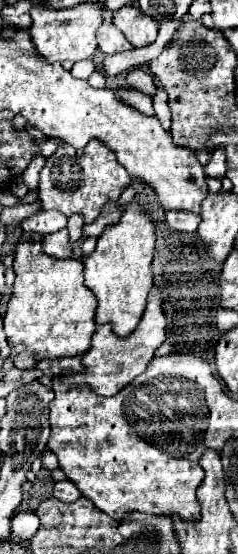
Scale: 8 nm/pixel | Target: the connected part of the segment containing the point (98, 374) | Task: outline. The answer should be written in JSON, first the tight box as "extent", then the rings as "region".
{"extent":[61,286,167,396],"region":[[[155,286],[151,290],[149,298],[147,298],[147,308],[145,308],[145,314],[143,314],[141,322],[137,324],[137,328],[129,336],[117,336],[111,330],[109,324],[97,326],[97,332],[91,338],[91,348],[81,356],[81,362],[83,362],[83,366],[87,370],[81,372],[81,374],[63,372],[61,376],[69,384],[89,384],[97,394],[101,394],[101,396],[113,396],[123,386],[127,386],[135,376],[139,376],[141,372],[145,372],[147,364],[151,362],[153,352],[165,342],[165,338],[167,338],[167,316],[163,312],[163,294]]]}

